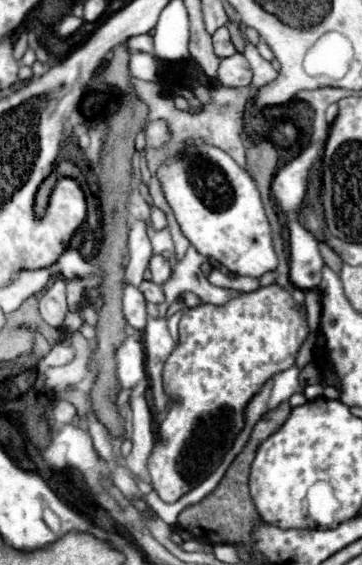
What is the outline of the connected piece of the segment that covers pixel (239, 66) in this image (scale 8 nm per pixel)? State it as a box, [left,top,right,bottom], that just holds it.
[217,53,251,87]

